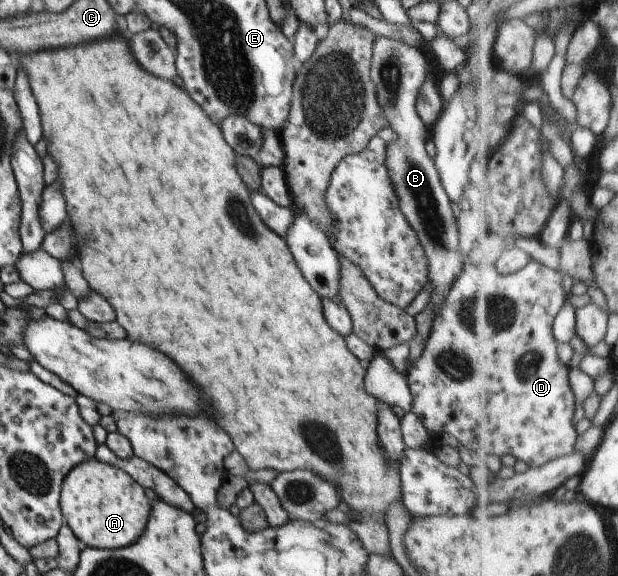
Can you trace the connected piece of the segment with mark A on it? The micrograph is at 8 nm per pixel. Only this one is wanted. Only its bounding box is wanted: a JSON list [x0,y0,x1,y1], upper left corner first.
[61,457,151,550]

